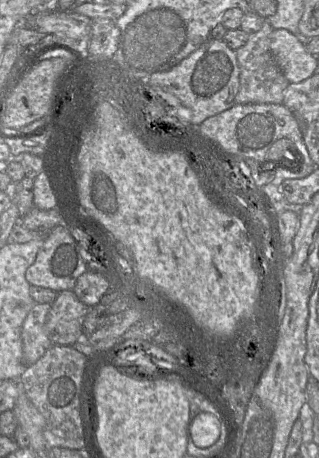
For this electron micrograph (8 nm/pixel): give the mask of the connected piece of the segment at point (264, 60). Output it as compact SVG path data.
M263 20L262 28L258 32L249 34L246 44L235 51L240 76L240 88L235 97L235 104L283 104L284 93L290 83L270 50L273 30L270 23Z

